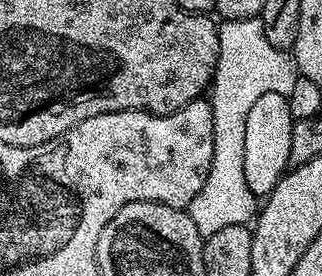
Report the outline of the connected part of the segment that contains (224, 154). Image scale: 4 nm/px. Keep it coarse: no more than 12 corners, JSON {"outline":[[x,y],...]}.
{"outline":[[258,17],[225,20],[213,75],[215,154],[187,209],[202,238],[248,225],[247,114],[289,97],[292,55]]}

